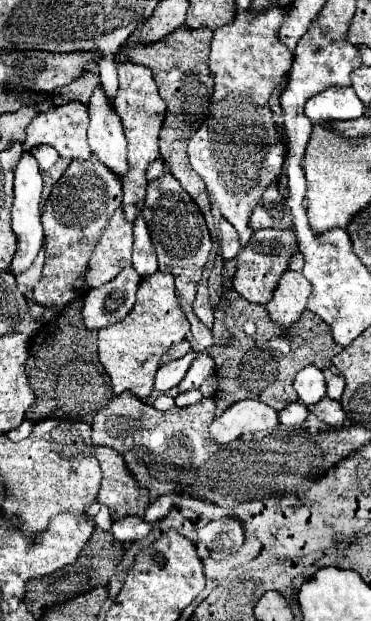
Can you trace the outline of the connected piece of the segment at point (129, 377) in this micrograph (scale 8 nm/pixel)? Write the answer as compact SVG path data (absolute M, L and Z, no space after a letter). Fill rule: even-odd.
M155 272L141 280L137 302L125 320L99 330L99 362L111 378L115 394L131 392L137 398L147 398L153 394L153 380L159 368L159 358L177 342L185 340L189 332L189 320L177 306L177 294L171 274Z

